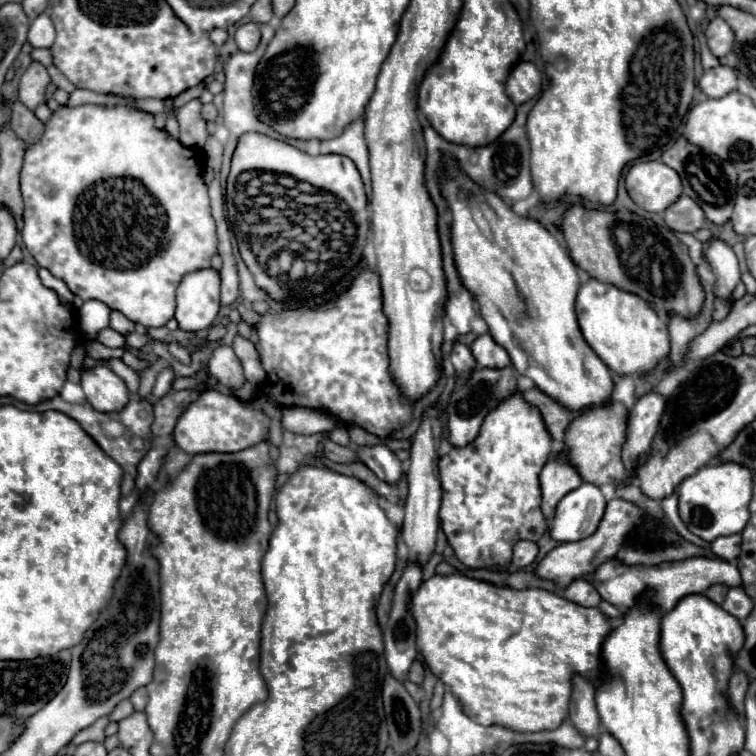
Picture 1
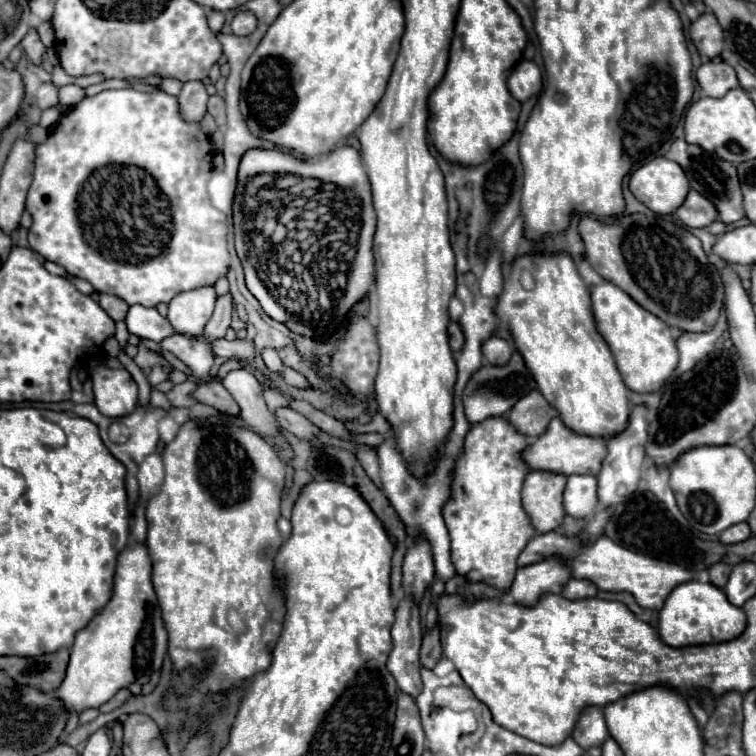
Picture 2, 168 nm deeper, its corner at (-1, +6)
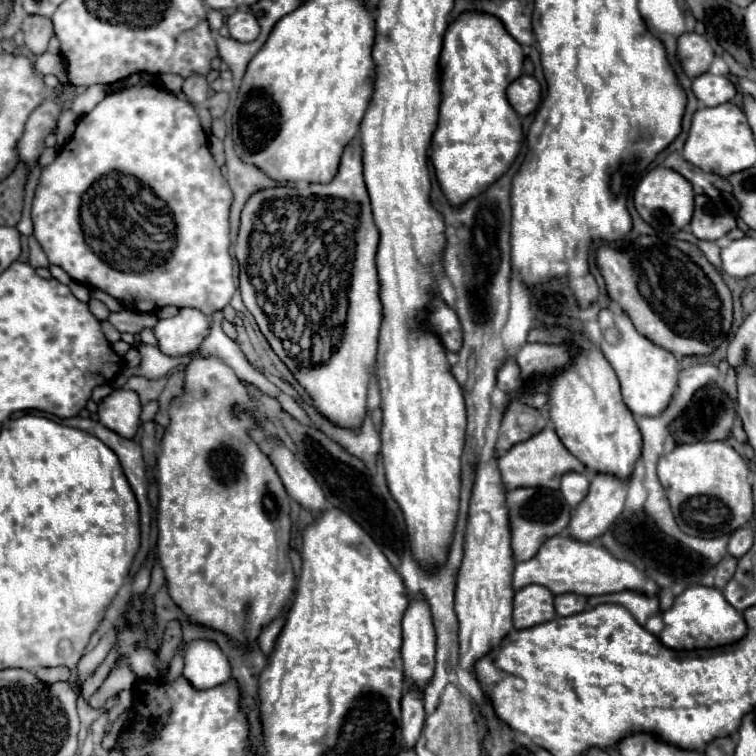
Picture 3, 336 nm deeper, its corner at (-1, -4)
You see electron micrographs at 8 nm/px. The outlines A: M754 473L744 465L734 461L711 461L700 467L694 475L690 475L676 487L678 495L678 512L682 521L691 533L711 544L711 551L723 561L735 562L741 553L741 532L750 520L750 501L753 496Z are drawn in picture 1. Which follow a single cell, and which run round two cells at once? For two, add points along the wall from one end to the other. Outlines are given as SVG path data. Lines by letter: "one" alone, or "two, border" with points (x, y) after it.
A: two, border (740, 533), (736, 532), (718, 536), (711, 544)

